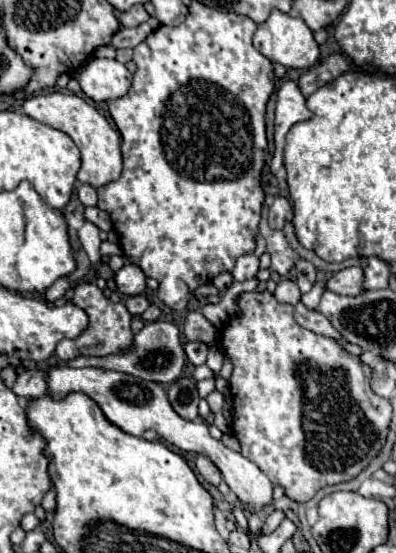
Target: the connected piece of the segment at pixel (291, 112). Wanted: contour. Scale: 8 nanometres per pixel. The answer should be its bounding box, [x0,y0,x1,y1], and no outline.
[270,81,312,174]

